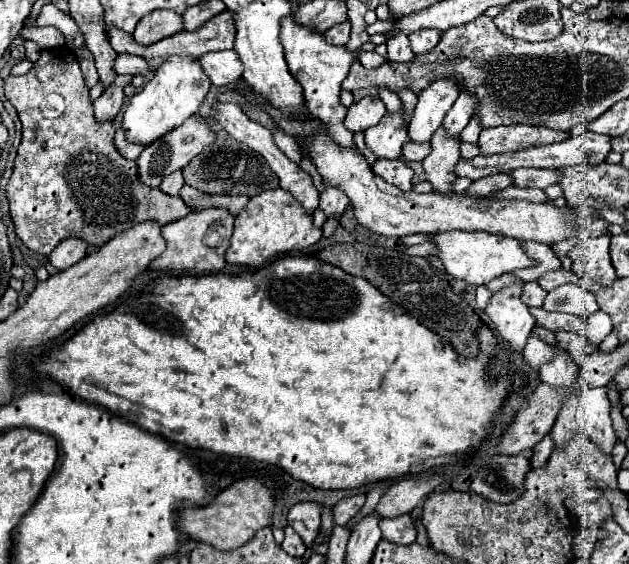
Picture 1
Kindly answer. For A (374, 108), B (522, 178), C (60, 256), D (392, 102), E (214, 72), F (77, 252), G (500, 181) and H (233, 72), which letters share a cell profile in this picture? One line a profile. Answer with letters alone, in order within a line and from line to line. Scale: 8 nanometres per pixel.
A
B
C F
D
E H
G

